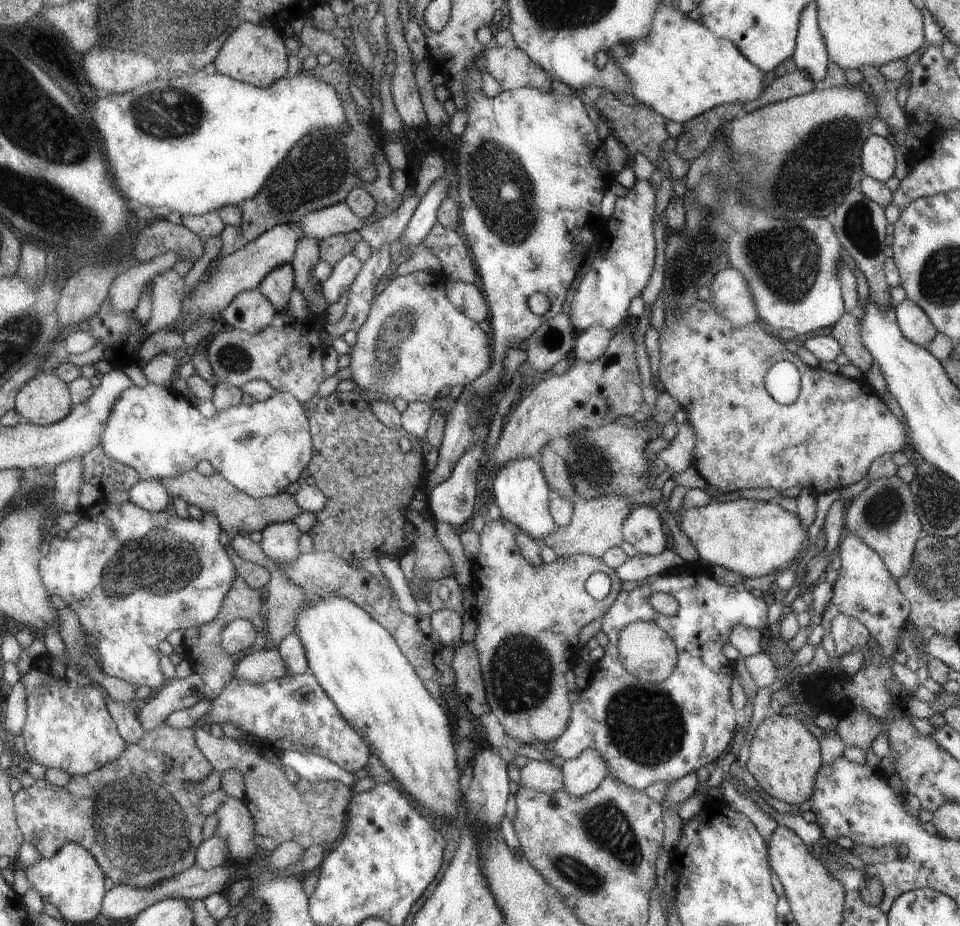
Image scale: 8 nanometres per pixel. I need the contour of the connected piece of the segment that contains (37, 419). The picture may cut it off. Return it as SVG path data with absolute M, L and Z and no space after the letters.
M42 372L17 399L22 420L36 425L52 425L73 412L73 390L56 372Z

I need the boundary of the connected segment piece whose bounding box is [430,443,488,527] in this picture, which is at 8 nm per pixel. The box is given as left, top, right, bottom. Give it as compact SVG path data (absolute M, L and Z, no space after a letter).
M483 443L469 449L455 465L450 479L431 490L430 505L435 519L457 527L473 517L476 481L480 477L479 459L487 445Z

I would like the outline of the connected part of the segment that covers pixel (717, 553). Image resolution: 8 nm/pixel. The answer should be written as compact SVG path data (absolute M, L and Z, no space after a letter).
M732 500L732 502L712 501L702 508L688 508L682 515L677 515L678 526L689 539L700 555L700 562L705 569L720 566L745 579L762 577L772 571L787 570L803 550L803 542L808 539L808 529L801 526L796 514L780 508L777 502L764 502L756 500Z

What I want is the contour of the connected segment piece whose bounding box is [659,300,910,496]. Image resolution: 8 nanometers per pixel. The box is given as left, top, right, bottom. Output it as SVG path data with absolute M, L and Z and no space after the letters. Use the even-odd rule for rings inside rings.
M695 301L686 311L670 311L665 316L664 330L660 332L660 381L666 387L666 391L682 407L681 418L684 418L692 426L695 433L695 446L693 451L692 466L700 473L706 482L712 487L724 493L732 493L742 489L766 489L775 488L777 491L784 491L794 486L801 486L802 489L810 490L816 496L823 493L839 491L856 484L867 476L870 464L880 456L896 452L905 452L905 447L910 443L907 427L890 411L890 408L878 398L876 391L864 380L850 380L839 372L831 374L819 367L810 367L801 360L797 353L792 353L785 348L777 334L770 332L760 320L749 323L746 327L735 328L718 314L717 309L708 302ZM779 361L792 362L801 375L801 392L799 398L790 405L780 405L766 390L764 382L767 371Z

